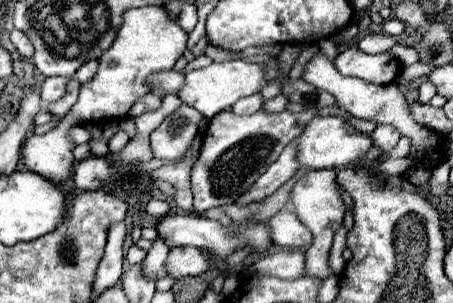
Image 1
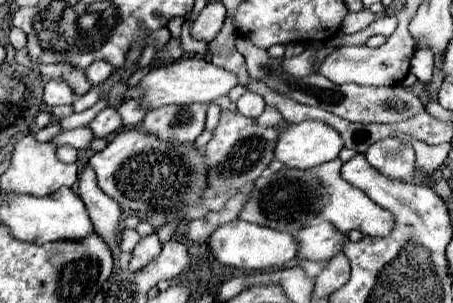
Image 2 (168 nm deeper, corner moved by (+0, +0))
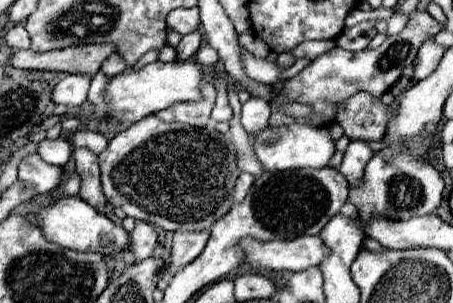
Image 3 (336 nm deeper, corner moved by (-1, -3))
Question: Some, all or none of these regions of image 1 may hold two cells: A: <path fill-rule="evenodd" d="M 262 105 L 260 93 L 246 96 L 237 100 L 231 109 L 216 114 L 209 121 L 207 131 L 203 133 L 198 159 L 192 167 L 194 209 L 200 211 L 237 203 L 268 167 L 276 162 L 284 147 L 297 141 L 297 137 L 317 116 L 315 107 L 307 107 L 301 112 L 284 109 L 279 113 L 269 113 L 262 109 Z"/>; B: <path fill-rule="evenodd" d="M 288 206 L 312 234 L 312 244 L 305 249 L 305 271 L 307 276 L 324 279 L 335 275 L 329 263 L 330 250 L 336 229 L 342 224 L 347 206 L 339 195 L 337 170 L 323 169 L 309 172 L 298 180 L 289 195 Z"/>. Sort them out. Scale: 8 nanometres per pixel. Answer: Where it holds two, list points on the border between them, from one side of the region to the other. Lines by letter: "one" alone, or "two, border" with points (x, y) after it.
A: two, border (261, 109), (249, 114), (238, 114), (230, 110)
B: one

